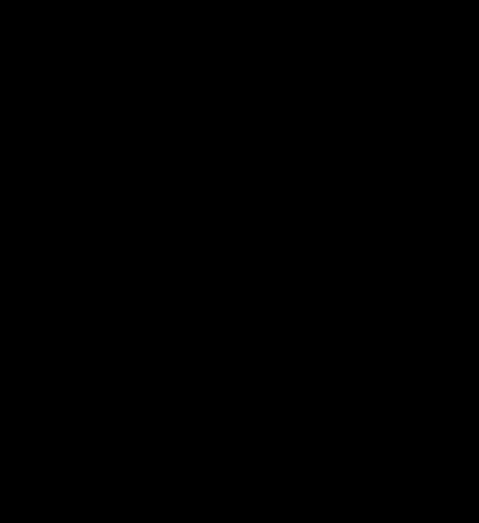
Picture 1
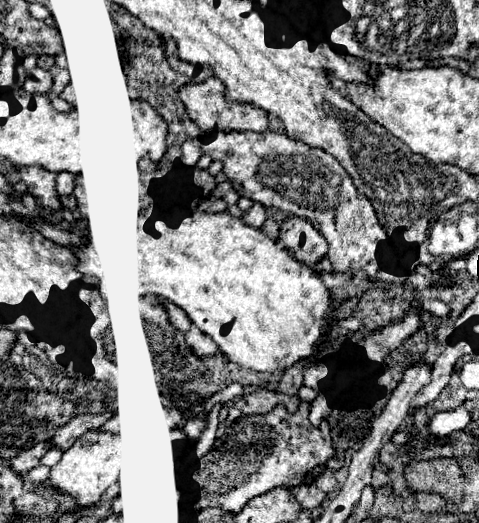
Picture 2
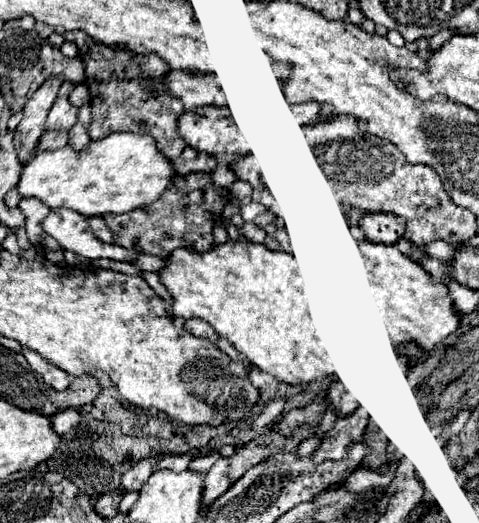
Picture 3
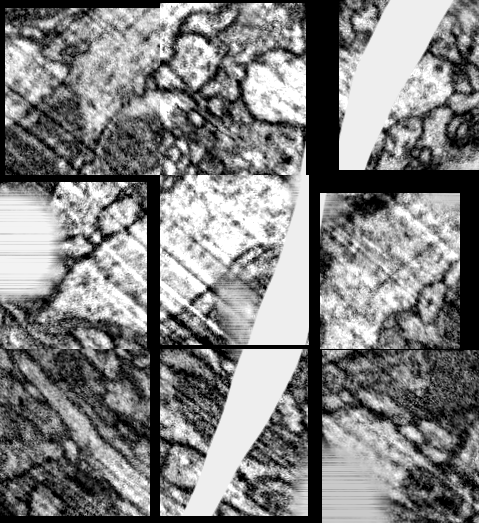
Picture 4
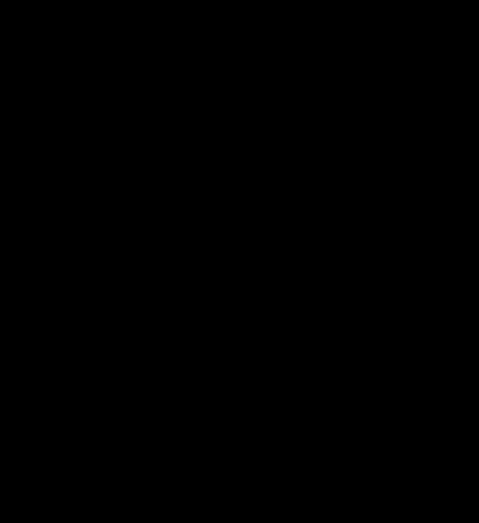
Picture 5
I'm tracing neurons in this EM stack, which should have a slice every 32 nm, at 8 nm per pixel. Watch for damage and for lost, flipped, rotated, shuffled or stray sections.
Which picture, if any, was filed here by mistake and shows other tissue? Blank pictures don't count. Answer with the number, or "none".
none

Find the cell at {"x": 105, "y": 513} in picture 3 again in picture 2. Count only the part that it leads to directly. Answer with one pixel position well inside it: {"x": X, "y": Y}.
{"x": 21, "y": 464}

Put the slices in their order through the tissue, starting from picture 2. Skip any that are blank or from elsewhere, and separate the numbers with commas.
2, 4, 3

